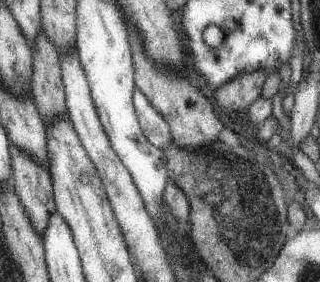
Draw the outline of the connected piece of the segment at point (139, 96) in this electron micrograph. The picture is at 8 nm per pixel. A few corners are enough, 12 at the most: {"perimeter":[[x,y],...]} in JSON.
{"perimeter":[[137,86],[133,100],[145,138],[166,149],[172,134],[163,115]]}

